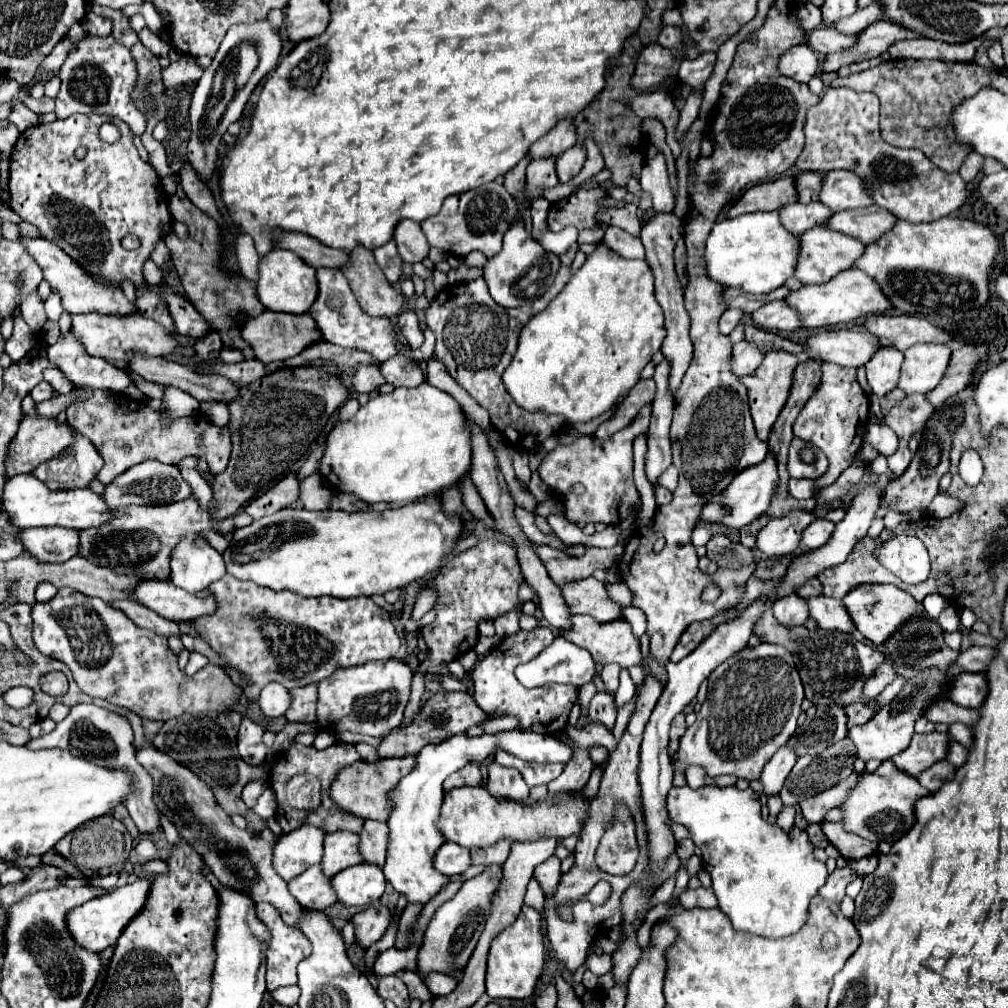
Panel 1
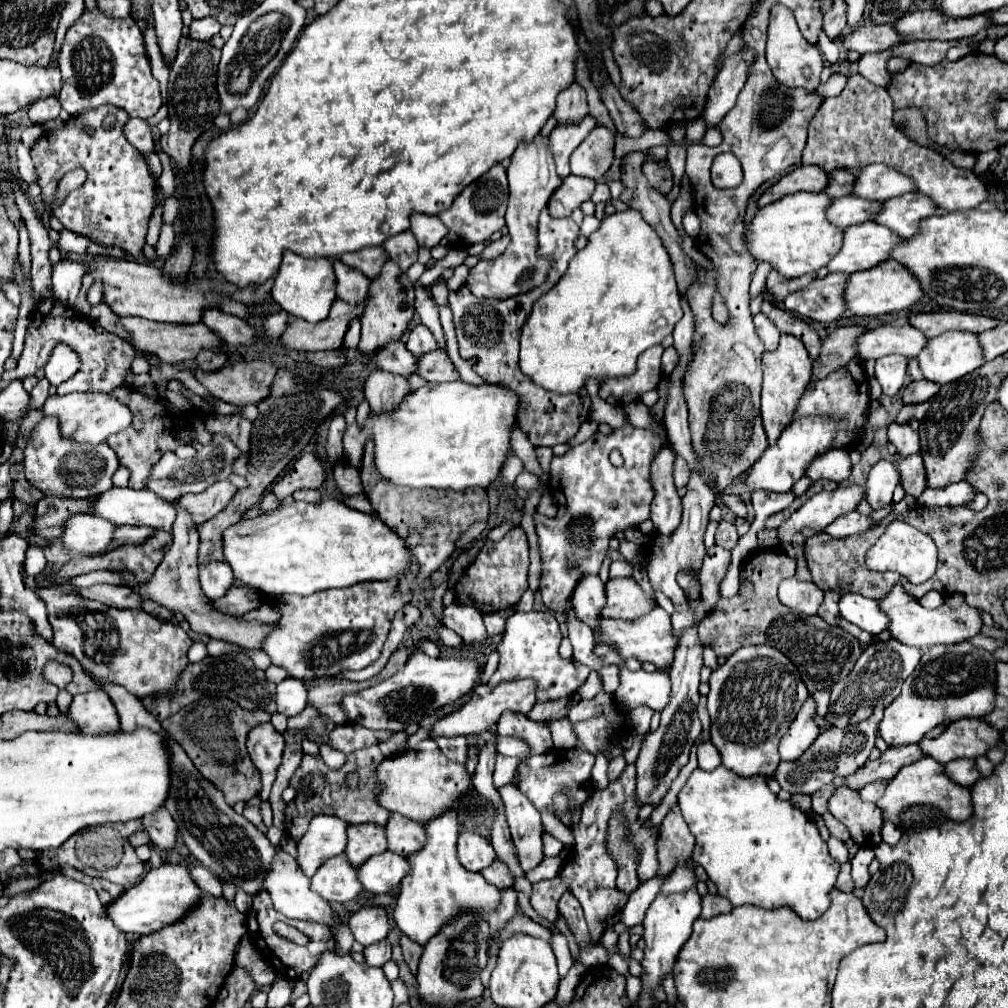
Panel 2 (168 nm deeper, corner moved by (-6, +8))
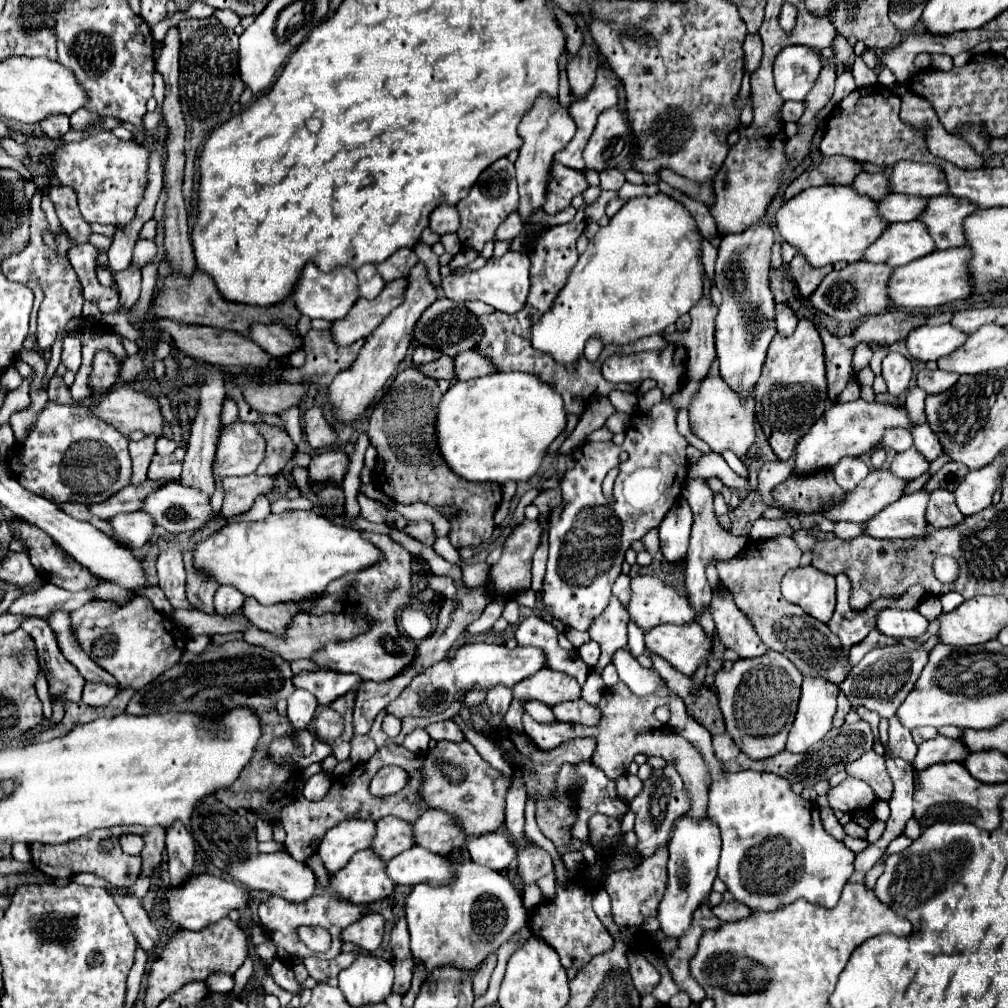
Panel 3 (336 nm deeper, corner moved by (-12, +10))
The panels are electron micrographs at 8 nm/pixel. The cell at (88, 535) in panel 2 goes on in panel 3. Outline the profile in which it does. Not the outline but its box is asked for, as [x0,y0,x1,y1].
[108,512,154,548]

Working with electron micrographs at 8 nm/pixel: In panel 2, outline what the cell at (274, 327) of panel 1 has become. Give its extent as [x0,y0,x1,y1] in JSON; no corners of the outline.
[282,300,366,352]

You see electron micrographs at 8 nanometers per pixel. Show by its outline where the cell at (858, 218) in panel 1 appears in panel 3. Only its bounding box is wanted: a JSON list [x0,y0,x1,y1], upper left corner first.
[918,194,976,250]

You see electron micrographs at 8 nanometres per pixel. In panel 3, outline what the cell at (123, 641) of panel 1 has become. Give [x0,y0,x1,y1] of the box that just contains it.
[70,596,186,692]

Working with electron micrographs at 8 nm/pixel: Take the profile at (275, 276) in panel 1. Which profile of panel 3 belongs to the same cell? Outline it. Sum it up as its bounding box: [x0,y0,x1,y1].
[290,262,358,320]

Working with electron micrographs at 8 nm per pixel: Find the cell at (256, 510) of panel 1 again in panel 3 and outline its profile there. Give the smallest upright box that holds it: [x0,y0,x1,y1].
[308,450,348,484]

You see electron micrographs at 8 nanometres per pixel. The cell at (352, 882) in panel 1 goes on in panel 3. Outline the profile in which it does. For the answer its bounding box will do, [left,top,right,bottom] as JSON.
[386,846,454,886]

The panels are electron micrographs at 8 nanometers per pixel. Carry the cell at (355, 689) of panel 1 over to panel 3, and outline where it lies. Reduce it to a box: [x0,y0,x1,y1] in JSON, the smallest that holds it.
[386,642,544,720]

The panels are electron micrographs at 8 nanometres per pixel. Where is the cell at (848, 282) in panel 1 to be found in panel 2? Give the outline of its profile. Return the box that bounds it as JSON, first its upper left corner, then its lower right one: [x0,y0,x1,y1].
[846,258,924,316]

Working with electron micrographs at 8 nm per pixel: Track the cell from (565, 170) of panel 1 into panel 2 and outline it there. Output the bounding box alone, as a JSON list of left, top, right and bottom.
[570,126,614,180]

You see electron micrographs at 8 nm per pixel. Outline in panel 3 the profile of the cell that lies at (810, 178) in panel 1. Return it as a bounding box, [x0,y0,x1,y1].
[852,172,888,200]

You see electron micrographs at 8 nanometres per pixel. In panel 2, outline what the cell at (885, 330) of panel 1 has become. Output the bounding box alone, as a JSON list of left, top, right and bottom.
[910,312,998,338]

